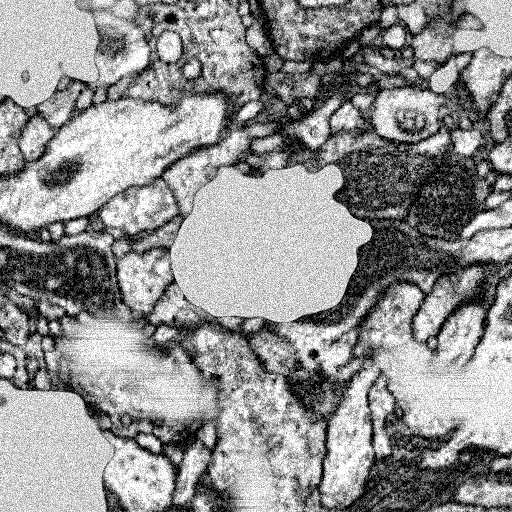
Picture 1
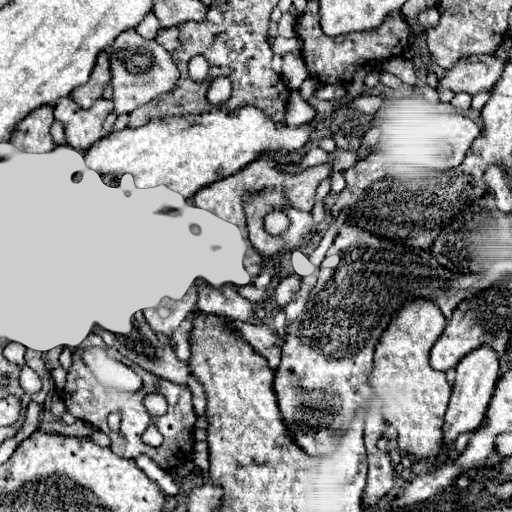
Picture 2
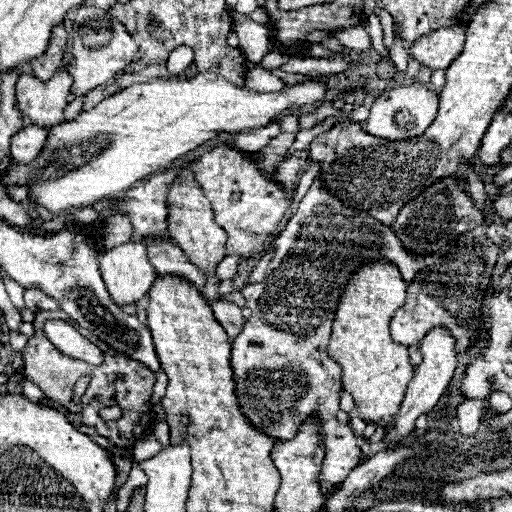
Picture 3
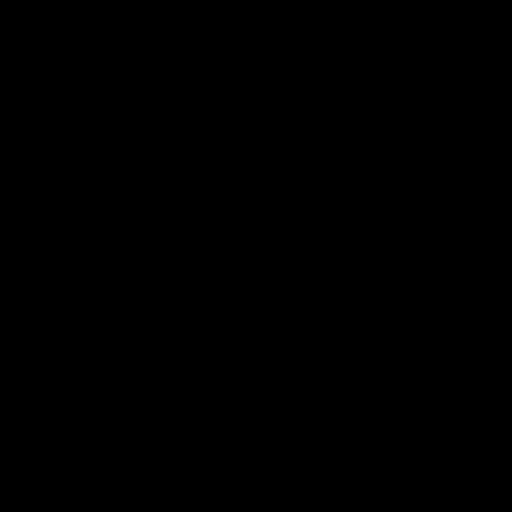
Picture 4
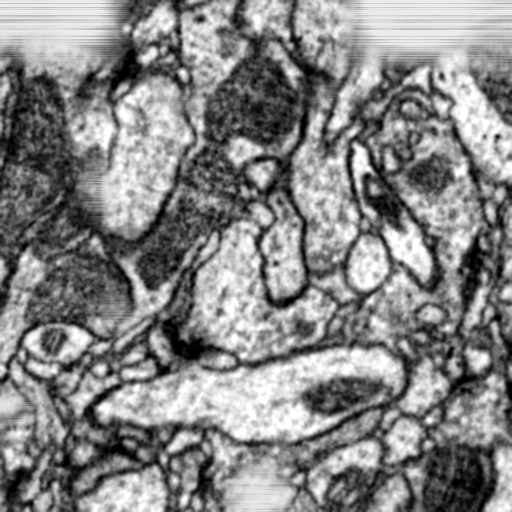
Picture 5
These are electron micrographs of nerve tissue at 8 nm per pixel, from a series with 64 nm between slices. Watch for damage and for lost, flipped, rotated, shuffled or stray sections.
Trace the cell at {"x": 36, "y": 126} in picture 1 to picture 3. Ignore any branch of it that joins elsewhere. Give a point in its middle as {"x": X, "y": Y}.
{"x": 30, "y": 142}

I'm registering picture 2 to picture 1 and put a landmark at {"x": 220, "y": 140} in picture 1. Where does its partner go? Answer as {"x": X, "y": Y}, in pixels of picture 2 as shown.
{"x": 246, "y": 163}

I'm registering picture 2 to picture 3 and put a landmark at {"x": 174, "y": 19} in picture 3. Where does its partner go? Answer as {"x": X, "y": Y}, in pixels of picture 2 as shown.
{"x": 214, "y": 46}

